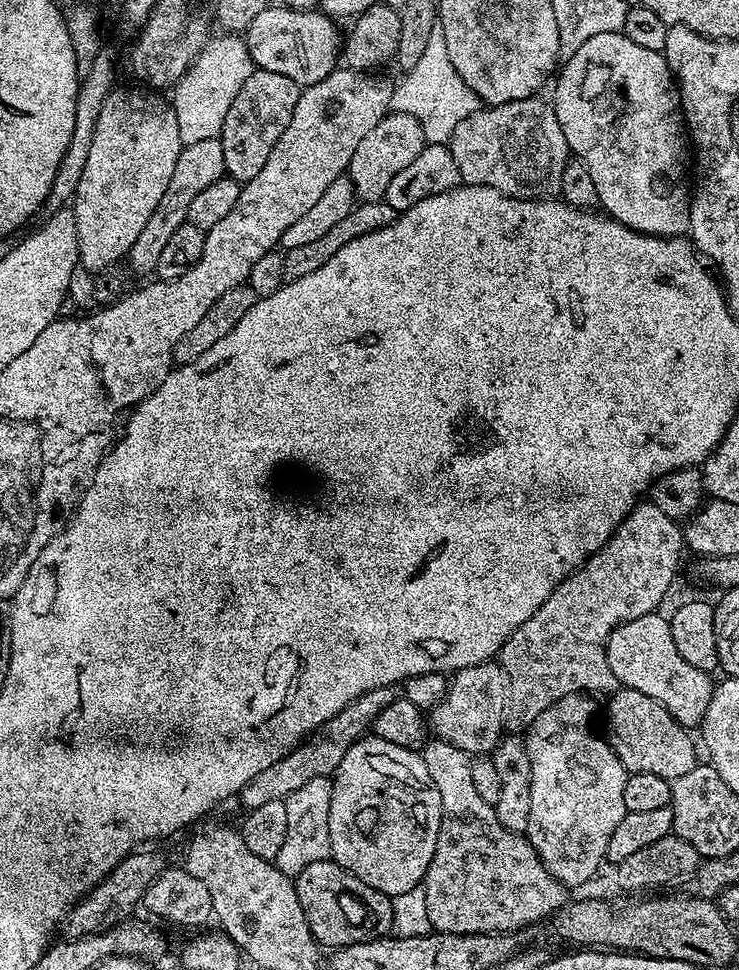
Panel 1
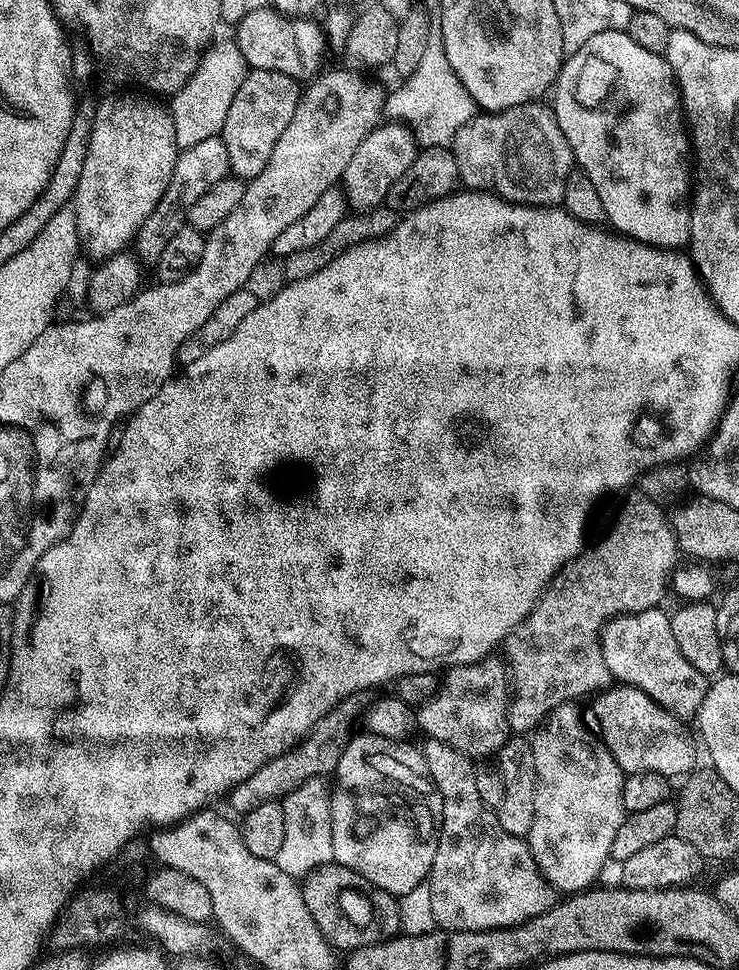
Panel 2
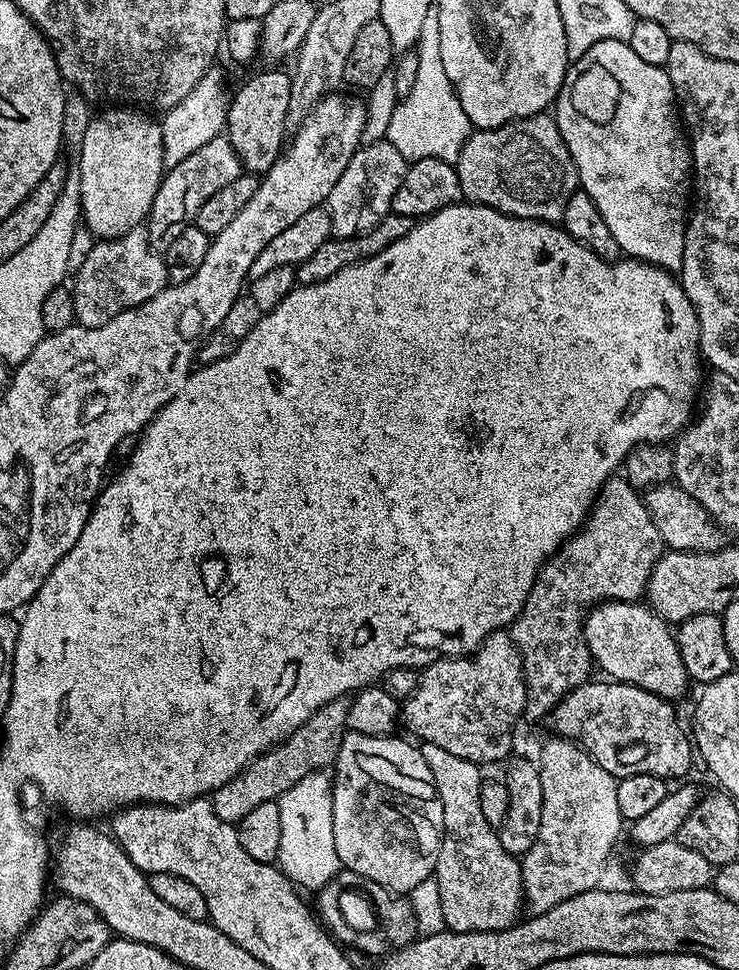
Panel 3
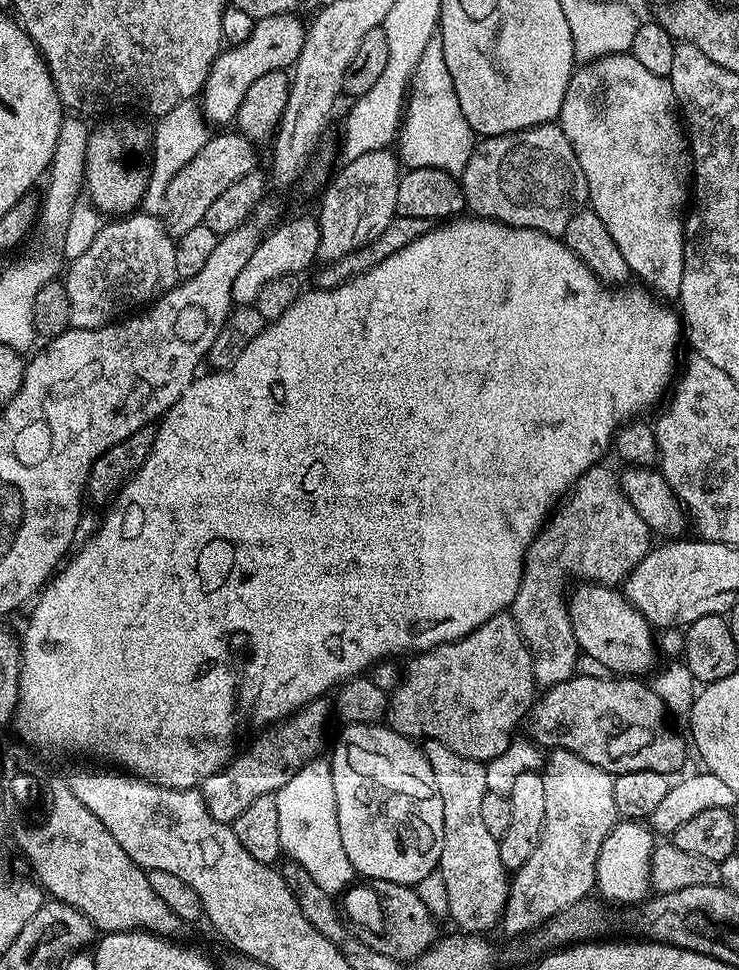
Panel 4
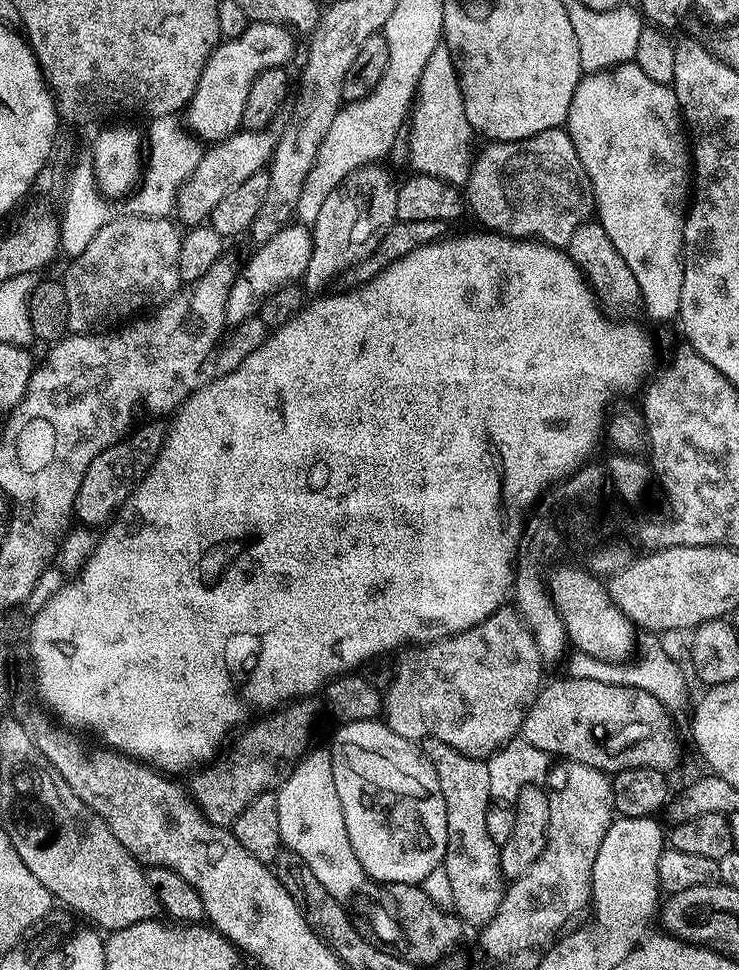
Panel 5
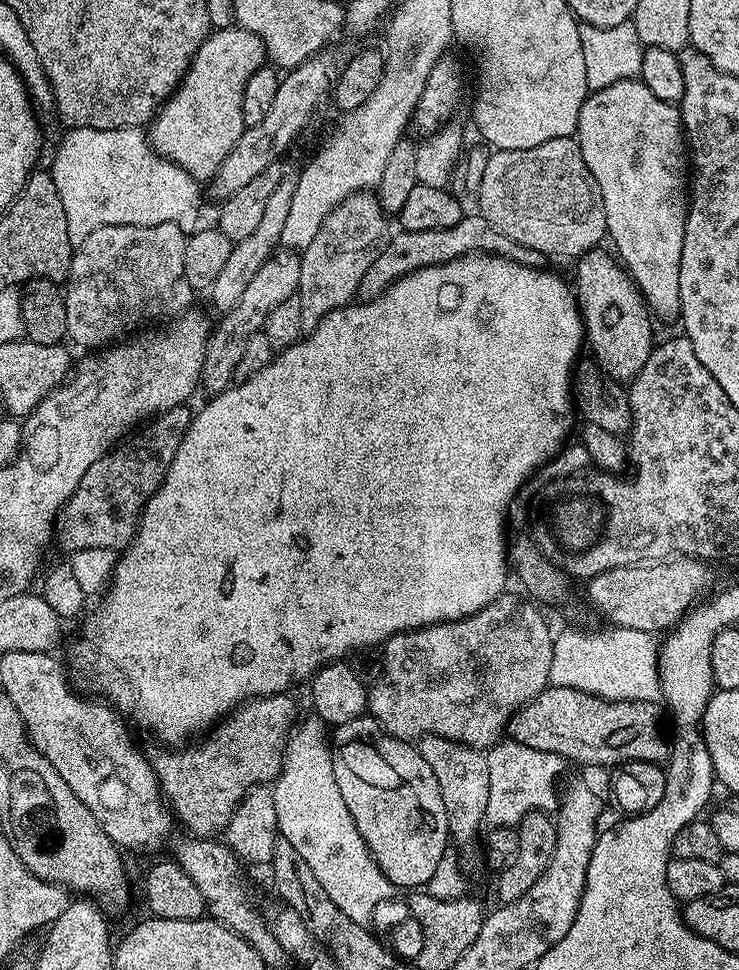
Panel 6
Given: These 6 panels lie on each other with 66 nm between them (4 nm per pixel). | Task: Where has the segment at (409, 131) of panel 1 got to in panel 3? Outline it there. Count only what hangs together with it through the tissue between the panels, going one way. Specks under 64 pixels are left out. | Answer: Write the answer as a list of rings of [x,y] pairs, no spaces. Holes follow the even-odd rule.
[[[386,138],[357,148],[354,158],[350,158],[350,166],[342,170],[342,178],[334,182],[334,190],[330,190],[326,201],[332,223],[332,236],[361,236],[378,226],[378,222],[382,222],[392,212],[392,199],[394,194],[398,194],[398,186],[402,186],[402,178],[408,165],[409,161],[404,160],[402,154]]]

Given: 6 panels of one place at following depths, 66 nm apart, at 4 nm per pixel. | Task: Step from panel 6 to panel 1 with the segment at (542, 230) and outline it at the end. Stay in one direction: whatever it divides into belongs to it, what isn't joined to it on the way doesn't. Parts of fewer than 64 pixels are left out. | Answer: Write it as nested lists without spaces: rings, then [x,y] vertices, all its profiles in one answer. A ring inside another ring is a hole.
[[[536,96],[514,102],[481,106],[470,118],[458,122],[450,141],[458,174],[466,184],[490,186],[519,200],[547,200],[560,196],[562,170],[570,153],[558,126],[556,109]]]

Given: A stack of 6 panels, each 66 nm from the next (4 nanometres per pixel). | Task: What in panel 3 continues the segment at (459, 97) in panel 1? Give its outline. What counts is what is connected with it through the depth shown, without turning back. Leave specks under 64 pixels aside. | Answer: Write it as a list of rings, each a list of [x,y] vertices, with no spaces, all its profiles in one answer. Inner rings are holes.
[[[433,6],[426,11],[420,38],[414,48],[418,58],[418,74],[415,75],[414,87],[411,93],[396,105],[386,139],[402,154],[402,158],[409,162],[422,158],[438,158],[455,165],[473,127],[470,118],[466,118],[462,110],[462,102],[458,102],[458,94],[450,78],[446,78],[439,41],[438,7]]]

